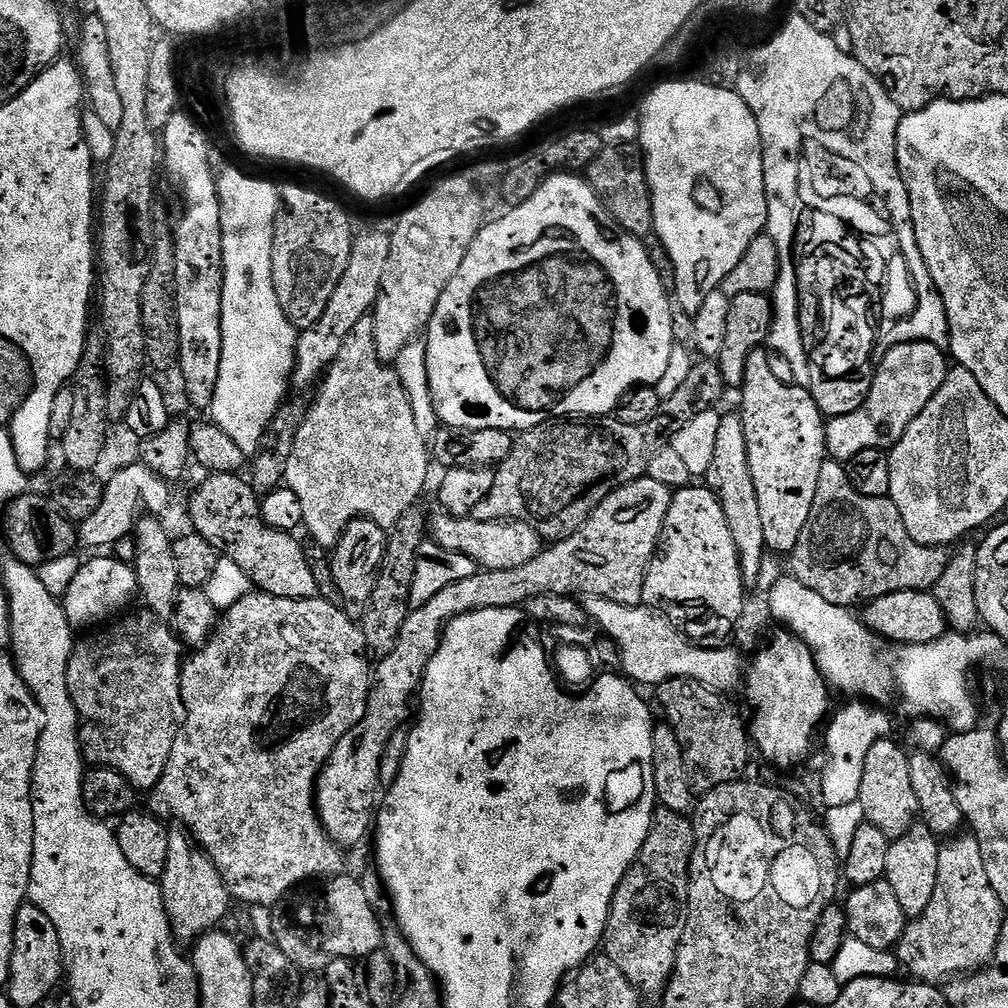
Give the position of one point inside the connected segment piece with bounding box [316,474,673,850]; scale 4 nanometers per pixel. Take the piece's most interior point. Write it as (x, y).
(608, 557)

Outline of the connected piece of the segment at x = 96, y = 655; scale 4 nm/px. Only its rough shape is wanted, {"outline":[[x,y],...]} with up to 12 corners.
{"outline":[[149,610],[73,643],[85,761],[137,790],[176,741],[182,645]]}

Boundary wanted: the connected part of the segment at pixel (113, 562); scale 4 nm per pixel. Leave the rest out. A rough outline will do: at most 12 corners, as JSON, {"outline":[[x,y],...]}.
{"outline":[[85,559],[62,597],[68,625],[92,630],[138,596],[132,564]]}

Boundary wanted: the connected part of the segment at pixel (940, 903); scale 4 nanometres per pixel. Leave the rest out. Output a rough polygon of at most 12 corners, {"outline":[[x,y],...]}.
{"outline":[[976,837],[938,854],[938,886],[894,953],[920,982],[992,963],[1006,909]]}

